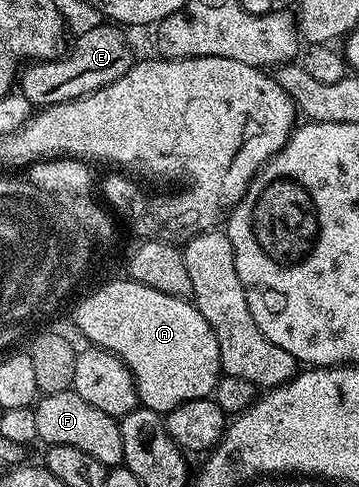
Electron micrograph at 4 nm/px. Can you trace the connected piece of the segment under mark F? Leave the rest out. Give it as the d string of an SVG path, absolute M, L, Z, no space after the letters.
M72 389L64 393L42 395L35 402L36 433L38 439L46 445L72 445L83 453L96 457L107 467L117 467L124 457L124 437L120 437L120 422L115 416L88 405L80 393Z

